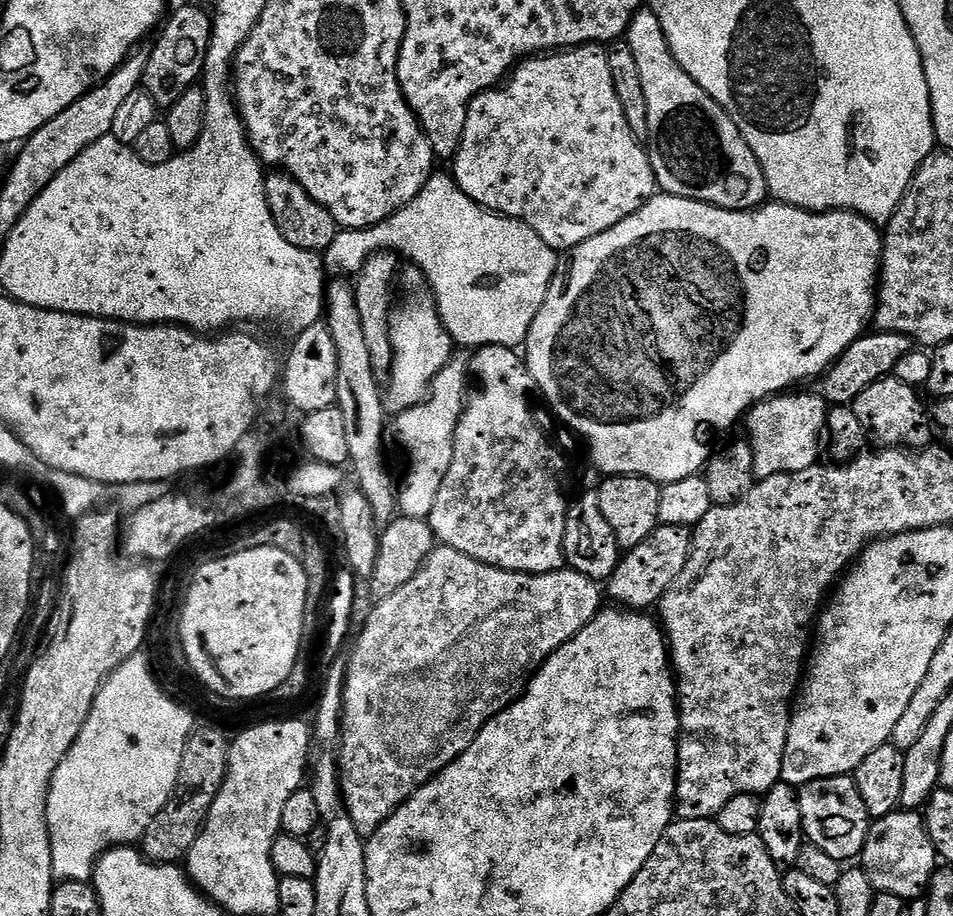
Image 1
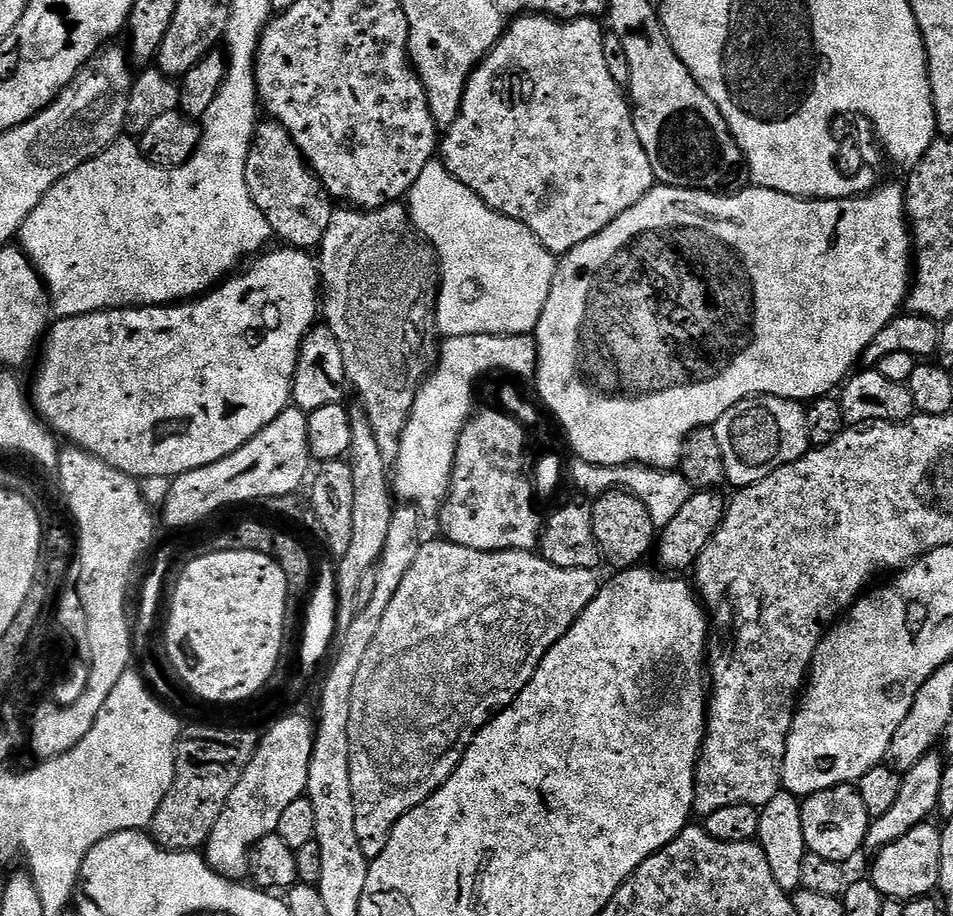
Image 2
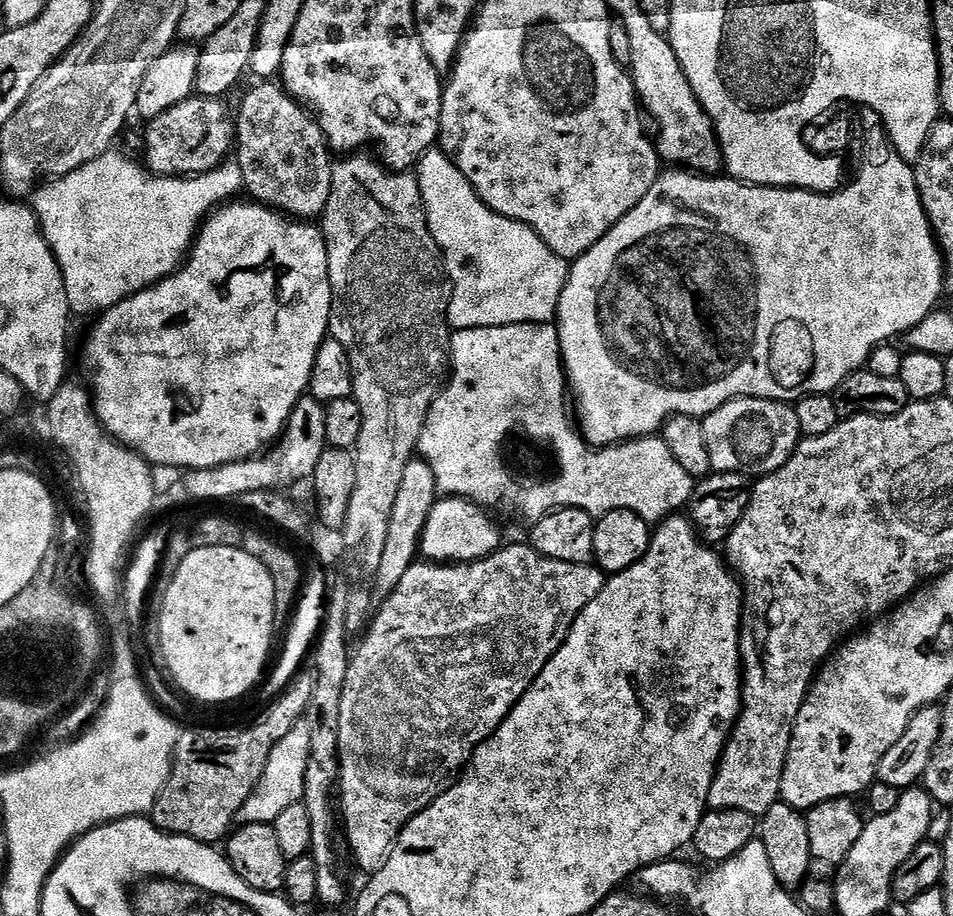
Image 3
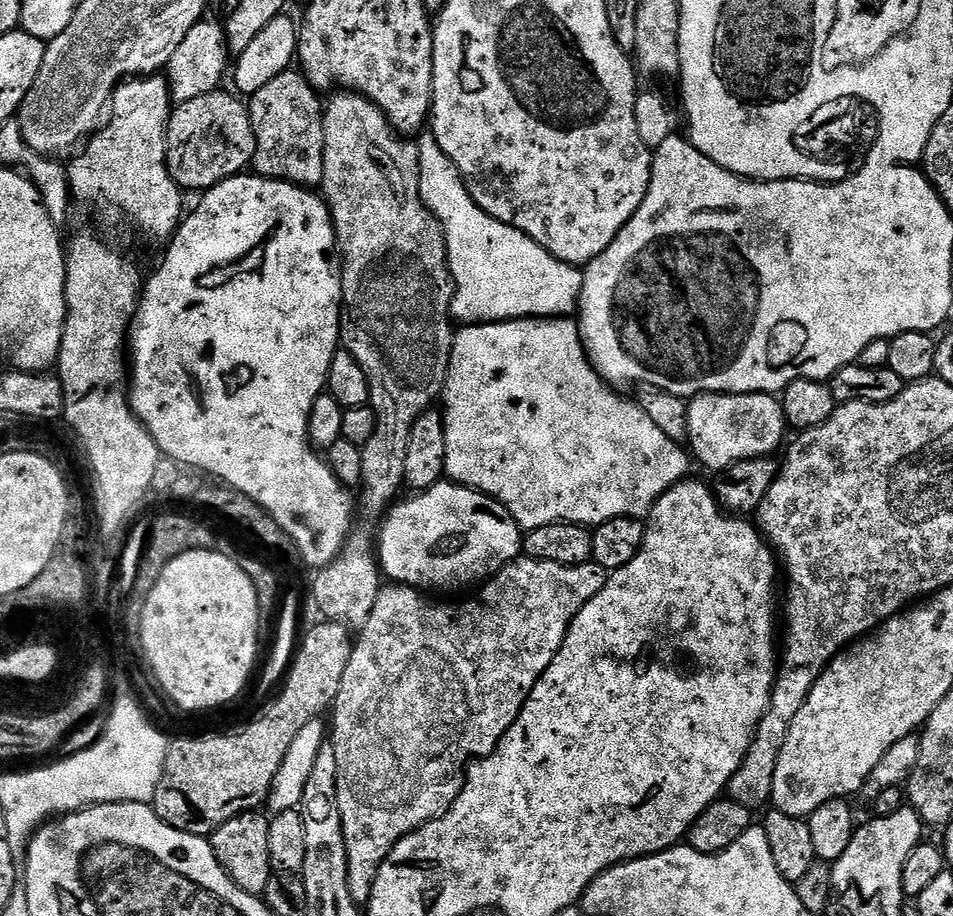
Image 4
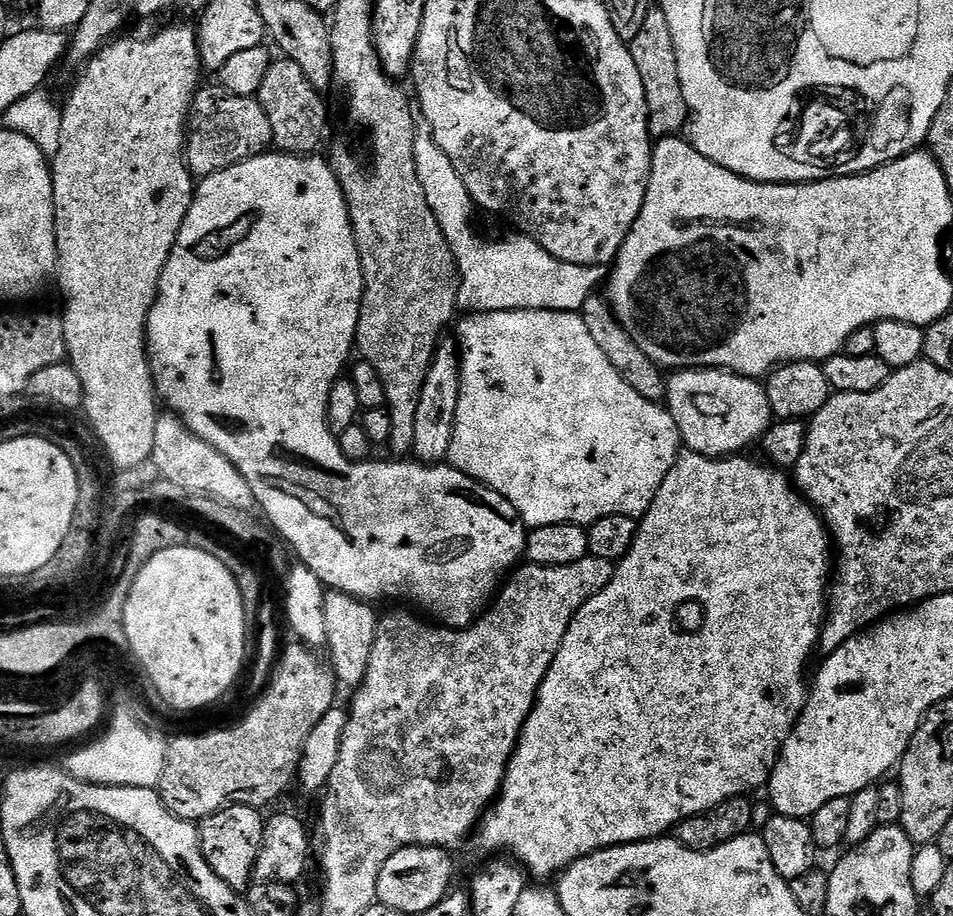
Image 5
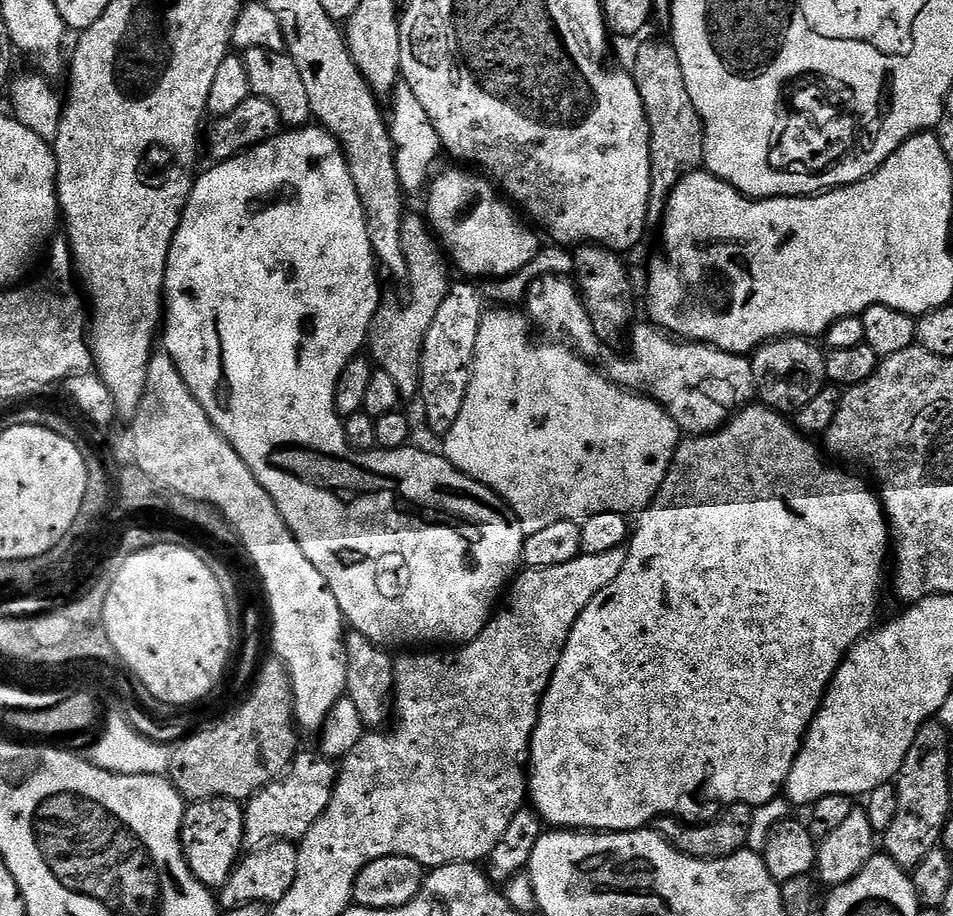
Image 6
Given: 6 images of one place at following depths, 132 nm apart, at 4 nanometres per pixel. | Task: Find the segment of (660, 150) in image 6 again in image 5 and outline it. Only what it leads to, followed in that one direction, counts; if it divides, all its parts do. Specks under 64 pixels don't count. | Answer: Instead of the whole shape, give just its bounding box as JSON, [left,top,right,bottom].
[630,7,690,138]

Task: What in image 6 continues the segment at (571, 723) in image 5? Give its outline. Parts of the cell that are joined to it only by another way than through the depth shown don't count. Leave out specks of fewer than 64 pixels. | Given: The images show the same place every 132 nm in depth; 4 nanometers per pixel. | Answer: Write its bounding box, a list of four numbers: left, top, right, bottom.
[528,402,890,832]

